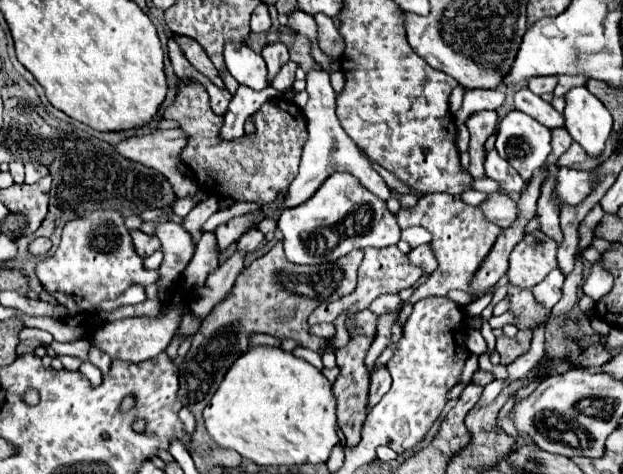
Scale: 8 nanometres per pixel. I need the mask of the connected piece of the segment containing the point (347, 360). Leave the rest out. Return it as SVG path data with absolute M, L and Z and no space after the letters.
M370 310L358 312L356 314L356 324L360 326L360 336L350 336L348 344L340 350L336 350L336 360L340 366L340 376L334 382L334 396L336 396L336 414L338 414L338 424L346 436L346 446L358 444L360 442L360 430L366 420L366 408L368 408L368 384L370 378L366 378L366 368L364 368L364 356L368 350L368 344L372 342L372 332L376 332L376 314Z

